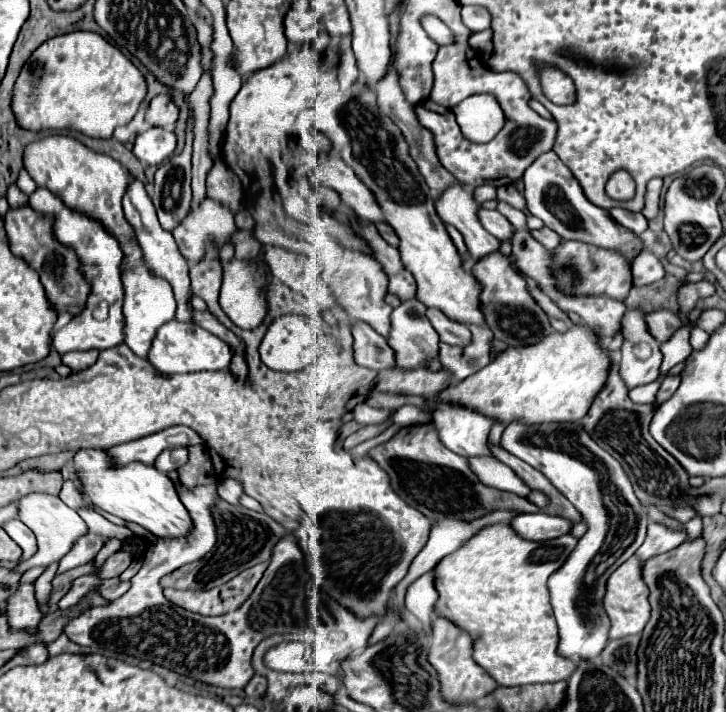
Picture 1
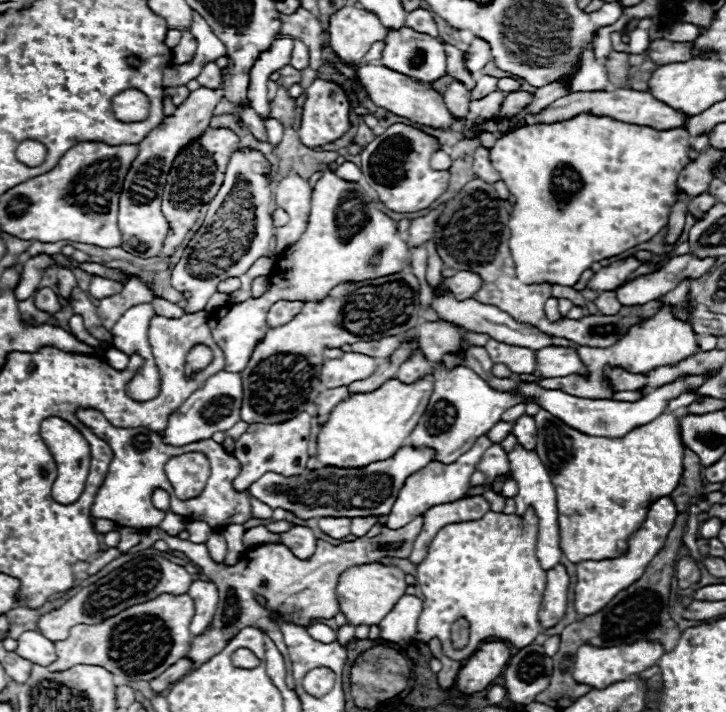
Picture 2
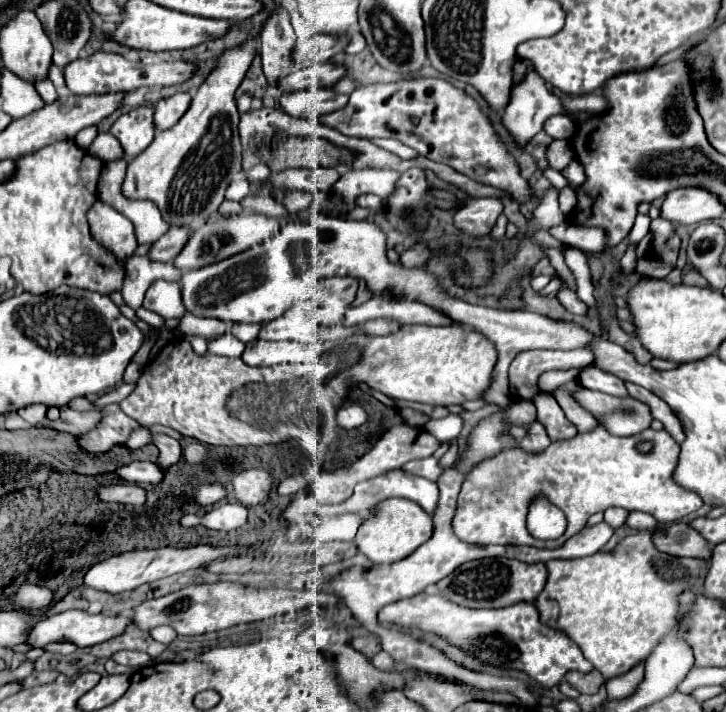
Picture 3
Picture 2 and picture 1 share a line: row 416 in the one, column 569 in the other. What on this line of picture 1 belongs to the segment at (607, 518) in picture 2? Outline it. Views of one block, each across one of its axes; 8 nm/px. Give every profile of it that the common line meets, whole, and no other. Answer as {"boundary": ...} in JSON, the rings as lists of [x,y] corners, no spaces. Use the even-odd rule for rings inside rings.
{"boundary":[[[492,524],[470,538],[460,550],[442,558],[436,566],[436,590],[440,594],[434,612],[446,616],[450,622],[466,630],[474,640],[476,662],[500,684],[522,686],[538,682],[568,680],[576,668],[572,658],[558,654],[558,626],[548,598],[548,578],[562,566],[564,558],[576,548],[578,538],[572,534],[532,542],[520,538],[508,524]]]}

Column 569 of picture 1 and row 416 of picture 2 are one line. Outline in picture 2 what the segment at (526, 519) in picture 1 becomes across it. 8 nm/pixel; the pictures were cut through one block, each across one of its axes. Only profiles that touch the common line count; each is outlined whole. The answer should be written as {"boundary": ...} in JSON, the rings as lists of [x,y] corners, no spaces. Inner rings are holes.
{"boundary":[[[520,416],[514,422],[514,430],[512,434],[518,438],[518,444],[522,444],[526,450],[534,450],[536,446],[536,424],[532,416]]]}

